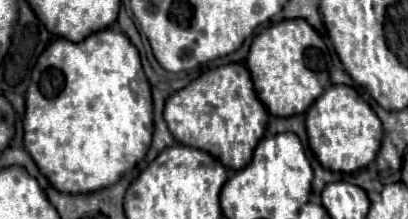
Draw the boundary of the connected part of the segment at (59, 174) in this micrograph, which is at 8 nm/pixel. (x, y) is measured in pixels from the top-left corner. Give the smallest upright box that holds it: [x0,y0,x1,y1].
[25,28,153,194]

